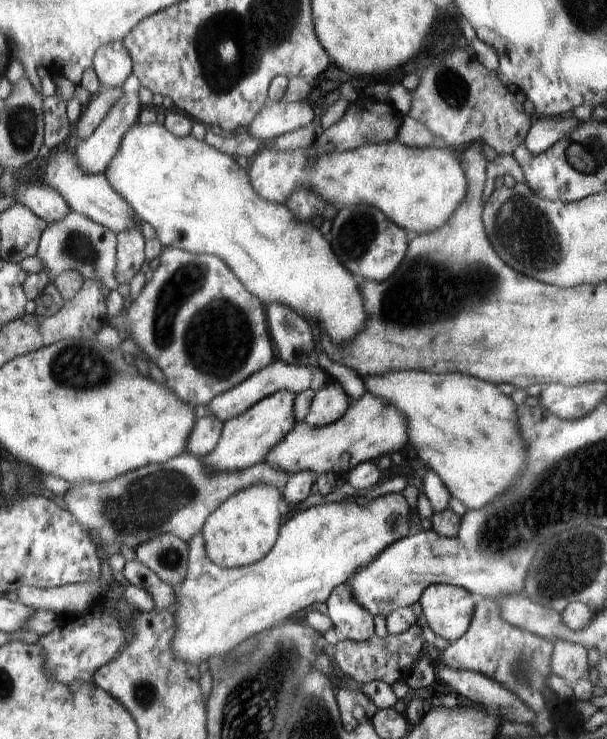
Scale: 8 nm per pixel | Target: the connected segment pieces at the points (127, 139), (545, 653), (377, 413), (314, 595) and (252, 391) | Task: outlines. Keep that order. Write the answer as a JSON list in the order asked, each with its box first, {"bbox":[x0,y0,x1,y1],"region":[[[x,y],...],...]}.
[{"bbox":[105,121,364,346],"region":[[[157,121],[154,124],[141,124],[137,122],[122,136],[122,142],[120,142],[120,150],[118,154],[112,158],[112,162],[108,164],[108,168],[105,170],[105,176],[110,182],[110,186],[132,207],[132,210],[138,215],[140,221],[142,221],[149,229],[150,233],[157,237],[162,243],[164,248],[173,248],[178,250],[185,250],[186,252],[196,254],[209,254],[221,258],[230,270],[238,277],[238,280],[244,284],[244,288],[258,296],[262,302],[282,302],[286,306],[290,306],[292,310],[296,310],[298,314],[304,314],[312,320],[316,320],[318,324],[322,324],[322,332],[334,340],[336,346],[344,346],[346,340],[350,340],[356,332],[362,330],[362,324],[364,324],[364,308],[362,308],[362,298],[358,294],[358,286],[356,282],[352,280],[352,276],[348,274],[348,270],[336,260],[336,256],[332,254],[330,250],[330,244],[326,242],[326,238],[320,234],[318,230],[318,224],[314,222],[304,222],[300,218],[296,218],[285,204],[276,204],[264,199],[261,199],[256,190],[252,188],[250,184],[250,178],[248,178],[247,170],[242,162],[236,162],[230,155],[224,154],[219,150],[216,150],[213,146],[210,146],[207,141],[199,141],[192,135],[180,138],[170,134],[164,125],[159,124]]]},{"bbox":[441,598,553,712],"region":[[[484,598],[478,604],[470,621],[470,626],[462,638],[449,642],[442,654],[441,665],[458,670],[480,672],[500,686],[510,690],[522,704],[527,704],[532,712],[544,708],[542,695],[548,687],[548,676],[552,674],[553,642],[512,626],[500,616],[499,600]]]},{"bbox":[264,391,408,481],"region":[[[364,391],[360,400],[351,400],[342,418],[328,426],[312,428],[305,423],[295,423],[284,440],[268,452],[264,462],[286,476],[310,470],[316,481],[318,474],[348,472],[363,462],[376,461],[384,454],[392,456],[402,446],[408,446],[408,424],[400,410]]]},{"bbox":[172,493,417,664],"region":[[[401,493],[385,494],[384,496],[369,500],[368,503],[369,504],[366,507],[361,507],[355,503],[354,500],[346,500],[337,503],[322,503],[316,507],[312,506],[309,509],[297,510],[293,518],[288,518],[288,520],[280,526],[278,538],[276,539],[274,546],[270,549],[270,552],[258,562],[255,562],[252,565],[243,566],[242,568],[224,568],[214,564],[206,554],[202,532],[196,534],[196,536],[188,542],[189,561],[186,576],[180,586],[174,588],[175,604],[172,608],[174,618],[176,618],[176,634],[174,634],[174,638],[172,638],[172,652],[174,656],[176,656],[178,660],[190,662],[190,664],[199,664],[203,660],[209,661],[210,658],[220,658],[220,656],[224,656],[224,654],[233,650],[241,642],[244,642],[245,639],[254,637],[256,634],[259,634],[268,628],[272,628],[278,623],[295,618],[298,614],[304,612],[305,608],[308,608],[308,606],[317,605],[318,602],[326,602],[336,586],[348,583],[349,580],[354,578],[354,574],[356,574],[358,570],[364,570],[364,568],[366,568],[366,566],[368,566],[368,564],[370,564],[370,562],[372,562],[382,550],[386,550],[388,546],[392,546],[394,542],[406,538],[416,530],[415,525],[417,524],[417,521],[414,514],[417,514],[417,510],[414,510],[414,512],[410,510],[406,498],[404,498]]]},{"bbox":[209,360,331,424],"region":[[[273,360],[265,368],[260,371],[256,371],[252,376],[249,376],[244,382],[239,382],[238,386],[234,386],[230,390],[223,392],[213,398],[209,404],[211,415],[216,416],[222,424],[248,412],[252,406],[258,404],[260,400],[264,400],[267,396],[278,392],[278,390],[290,390],[294,394],[304,392],[305,390],[320,390],[326,386],[331,379],[324,369],[321,369],[319,365],[312,366],[312,368],[306,368],[306,366],[288,366],[284,364],[282,360]]]}]

